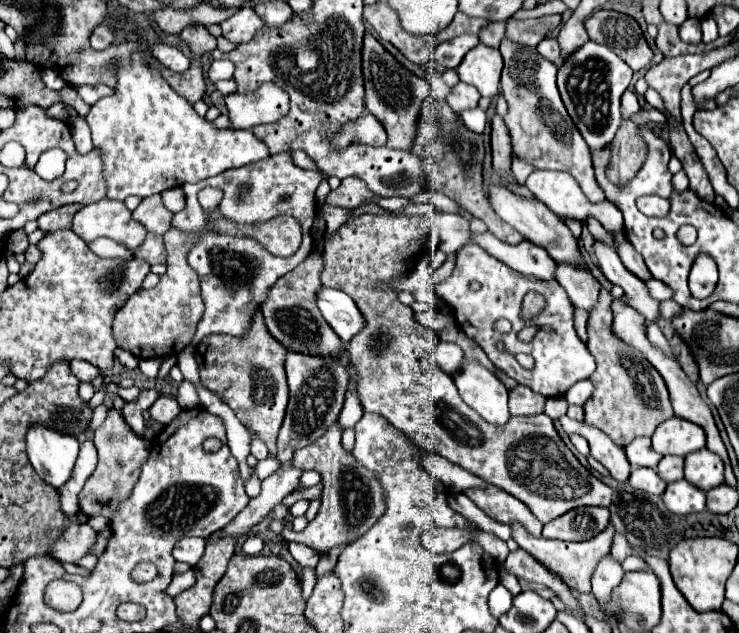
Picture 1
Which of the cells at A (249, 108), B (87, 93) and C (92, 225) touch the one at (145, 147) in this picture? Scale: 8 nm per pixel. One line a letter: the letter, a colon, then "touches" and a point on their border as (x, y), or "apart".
A: touches (239, 129)
B: touches (103, 96)
C: touches (114, 199)

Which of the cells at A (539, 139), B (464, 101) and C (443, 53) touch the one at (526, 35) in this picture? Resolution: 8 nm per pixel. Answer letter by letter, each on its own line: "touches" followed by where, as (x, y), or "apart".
A: touches (520, 43)
B: apart
C: apart

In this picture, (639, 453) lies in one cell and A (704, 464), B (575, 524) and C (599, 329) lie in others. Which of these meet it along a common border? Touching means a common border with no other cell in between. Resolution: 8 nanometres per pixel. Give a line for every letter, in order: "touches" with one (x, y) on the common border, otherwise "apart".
A: apart
B: apart
C: touches (634, 439)

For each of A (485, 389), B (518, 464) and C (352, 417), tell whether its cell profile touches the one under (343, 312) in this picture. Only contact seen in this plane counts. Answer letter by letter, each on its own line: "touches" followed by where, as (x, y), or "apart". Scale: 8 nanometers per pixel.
A: apart
B: touches (355, 305)
C: apart

